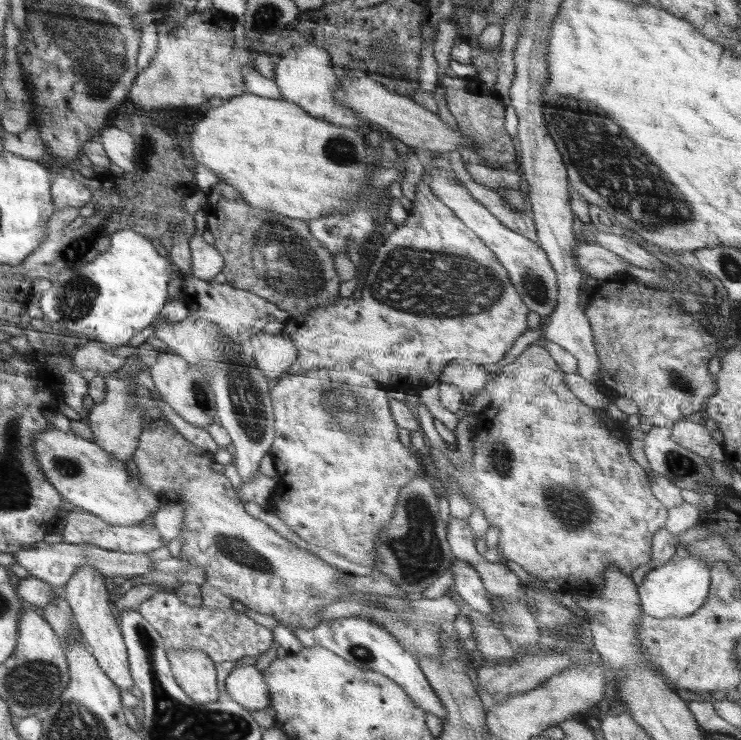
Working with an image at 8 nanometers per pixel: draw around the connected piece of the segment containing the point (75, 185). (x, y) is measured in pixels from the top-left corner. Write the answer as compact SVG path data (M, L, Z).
M59 174L52 181L52 200L56 211L62 208L82 209L91 202L91 193L80 179L68 179Z

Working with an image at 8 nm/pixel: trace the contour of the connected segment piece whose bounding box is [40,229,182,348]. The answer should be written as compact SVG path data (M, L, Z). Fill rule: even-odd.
M117 230L109 239L109 248L100 253L94 260L84 266L61 270L52 286L40 296L40 310L43 315L59 326L57 330L76 332L85 340L100 341L111 346L128 345L128 340L134 338L143 328L150 326L162 308L170 300L168 296L168 282L175 278L182 278L168 256L162 257L151 241L133 230Z

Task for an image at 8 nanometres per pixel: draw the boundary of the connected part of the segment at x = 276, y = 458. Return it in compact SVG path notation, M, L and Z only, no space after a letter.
M354 368L346 370L338 369L318 369L316 371L304 371L303 374L287 375L285 374L276 380L271 388L270 397L273 406L273 414L275 417L274 431L275 438L271 444L269 454L271 455L274 468L277 470L279 477L278 492L274 500L268 508L268 511L273 512L284 520L286 524L294 531L302 540L323 546L332 552L339 554L350 562L356 564L368 565L374 568L379 563L377 554L373 551L375 542L377 541L378 533L389 524L392 518L394 508L398 504L398 494L404 485L407 485L410 480L415 479L416 475L420 475L423 469L420 454L415 452L411 446L402 445L399 440L398 426L392 419L392 414L389 411L390 398L387 396L387 389L380 386L370 376L364 375Z

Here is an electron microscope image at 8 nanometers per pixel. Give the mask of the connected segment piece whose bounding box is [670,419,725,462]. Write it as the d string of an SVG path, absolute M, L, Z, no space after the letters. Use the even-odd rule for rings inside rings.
M686 419L670 426L671 440L706 458L725 461L723 445L714 440L703 423Z

